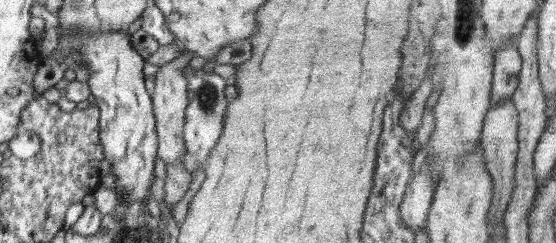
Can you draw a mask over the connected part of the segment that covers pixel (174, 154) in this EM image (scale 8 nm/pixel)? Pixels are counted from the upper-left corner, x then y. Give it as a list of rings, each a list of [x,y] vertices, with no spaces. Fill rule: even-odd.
[[[184,50],[184,53],[160,66],[155,73],[155,87],[152,94],[154,107],[158,149],[157,155],[167,165],[180,164],[180,157],[186,153],[184,142],[184,123],[186,123],[186,107],[188,107],[188,80],[184,77],[184,68],[196,56],[193,51]]]

